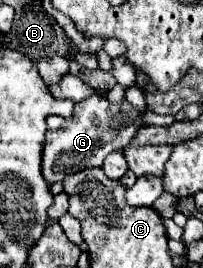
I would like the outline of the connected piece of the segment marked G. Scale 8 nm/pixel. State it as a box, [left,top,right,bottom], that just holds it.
[42,95,142,185]

